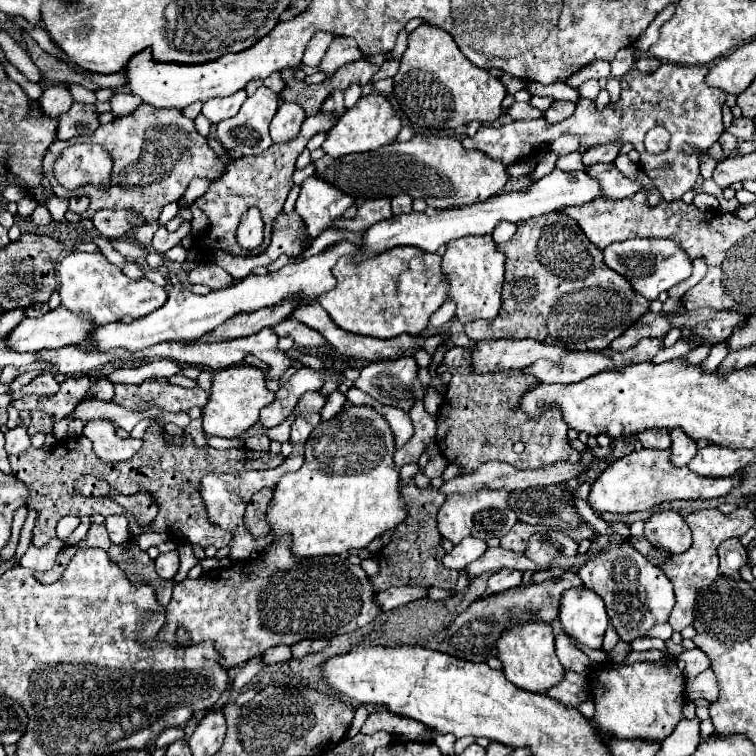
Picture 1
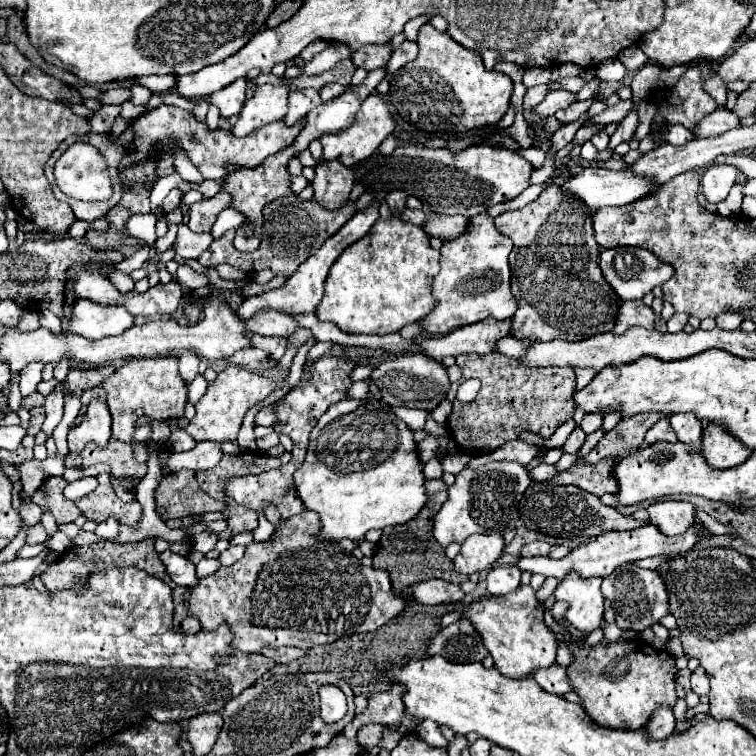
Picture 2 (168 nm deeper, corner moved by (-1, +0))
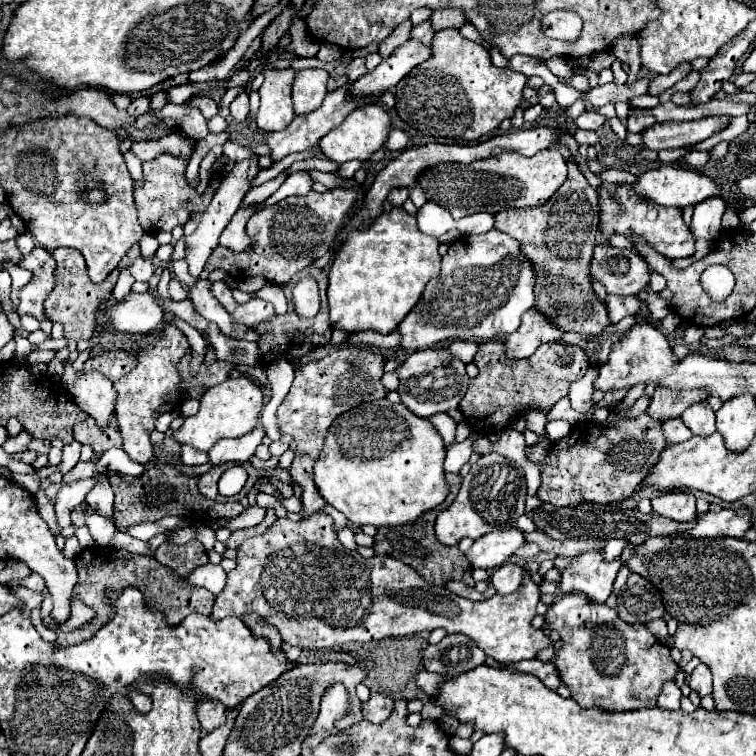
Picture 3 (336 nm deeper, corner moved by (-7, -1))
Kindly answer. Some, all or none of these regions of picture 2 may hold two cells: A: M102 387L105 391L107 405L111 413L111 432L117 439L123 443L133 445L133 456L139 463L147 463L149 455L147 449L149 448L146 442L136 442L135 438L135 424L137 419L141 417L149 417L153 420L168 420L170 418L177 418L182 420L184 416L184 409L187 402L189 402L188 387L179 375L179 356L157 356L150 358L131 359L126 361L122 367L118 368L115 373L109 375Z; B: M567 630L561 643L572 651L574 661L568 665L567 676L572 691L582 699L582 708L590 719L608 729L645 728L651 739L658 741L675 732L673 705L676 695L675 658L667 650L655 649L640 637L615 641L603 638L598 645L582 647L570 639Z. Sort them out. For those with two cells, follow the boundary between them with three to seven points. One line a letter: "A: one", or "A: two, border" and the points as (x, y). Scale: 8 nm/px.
A: one
B: two, border (672, 706), (665, 703), (660, 704), (653, 711), (645, 727)

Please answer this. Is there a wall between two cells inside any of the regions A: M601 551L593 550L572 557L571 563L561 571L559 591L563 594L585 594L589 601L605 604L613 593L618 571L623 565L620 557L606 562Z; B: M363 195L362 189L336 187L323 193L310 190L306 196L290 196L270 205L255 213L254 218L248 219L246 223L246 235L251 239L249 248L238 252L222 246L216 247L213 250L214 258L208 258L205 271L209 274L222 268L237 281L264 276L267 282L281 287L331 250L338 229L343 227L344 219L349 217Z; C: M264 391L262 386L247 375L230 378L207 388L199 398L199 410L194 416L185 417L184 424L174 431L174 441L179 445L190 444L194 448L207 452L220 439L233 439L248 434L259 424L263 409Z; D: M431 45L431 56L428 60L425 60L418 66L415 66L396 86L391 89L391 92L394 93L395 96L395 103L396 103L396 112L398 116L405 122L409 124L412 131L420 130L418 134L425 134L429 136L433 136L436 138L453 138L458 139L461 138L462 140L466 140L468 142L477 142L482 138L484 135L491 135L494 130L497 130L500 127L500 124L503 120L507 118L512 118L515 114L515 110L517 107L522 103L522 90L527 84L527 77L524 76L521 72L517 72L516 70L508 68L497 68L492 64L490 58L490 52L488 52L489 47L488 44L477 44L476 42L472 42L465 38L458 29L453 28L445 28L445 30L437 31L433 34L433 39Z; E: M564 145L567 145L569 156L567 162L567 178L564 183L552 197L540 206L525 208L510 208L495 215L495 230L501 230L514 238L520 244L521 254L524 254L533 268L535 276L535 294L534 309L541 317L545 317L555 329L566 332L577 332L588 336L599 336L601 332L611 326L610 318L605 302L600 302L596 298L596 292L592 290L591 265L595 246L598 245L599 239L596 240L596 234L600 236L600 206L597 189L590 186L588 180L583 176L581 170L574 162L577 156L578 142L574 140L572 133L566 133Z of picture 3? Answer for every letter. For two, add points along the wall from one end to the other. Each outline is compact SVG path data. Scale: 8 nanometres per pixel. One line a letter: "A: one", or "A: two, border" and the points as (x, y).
A: one
B: one
C: one
D: one
E: one

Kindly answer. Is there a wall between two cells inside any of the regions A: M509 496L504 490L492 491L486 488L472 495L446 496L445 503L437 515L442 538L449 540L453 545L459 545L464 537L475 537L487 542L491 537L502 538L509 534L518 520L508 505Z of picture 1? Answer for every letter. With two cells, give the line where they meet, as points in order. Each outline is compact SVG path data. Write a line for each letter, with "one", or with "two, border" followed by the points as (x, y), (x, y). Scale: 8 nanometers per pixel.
A: one

